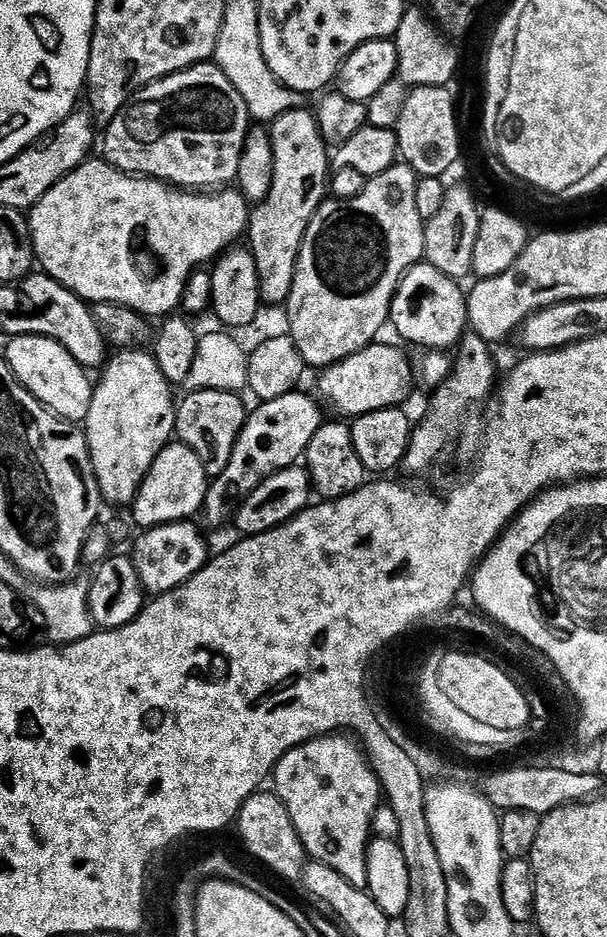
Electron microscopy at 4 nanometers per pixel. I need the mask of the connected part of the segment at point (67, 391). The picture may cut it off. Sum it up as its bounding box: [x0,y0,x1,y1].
[6,336,94,421]

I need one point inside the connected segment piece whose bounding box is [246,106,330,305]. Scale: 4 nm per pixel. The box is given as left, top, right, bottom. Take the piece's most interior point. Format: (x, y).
(278, 224)

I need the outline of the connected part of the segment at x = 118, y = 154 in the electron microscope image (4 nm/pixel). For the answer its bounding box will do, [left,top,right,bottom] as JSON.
[102,62,254,190]

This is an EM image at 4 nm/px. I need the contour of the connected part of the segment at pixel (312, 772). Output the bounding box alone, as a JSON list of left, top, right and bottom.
[274,734,382,889]

